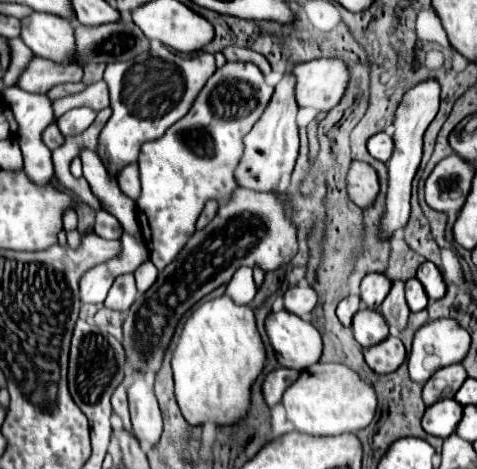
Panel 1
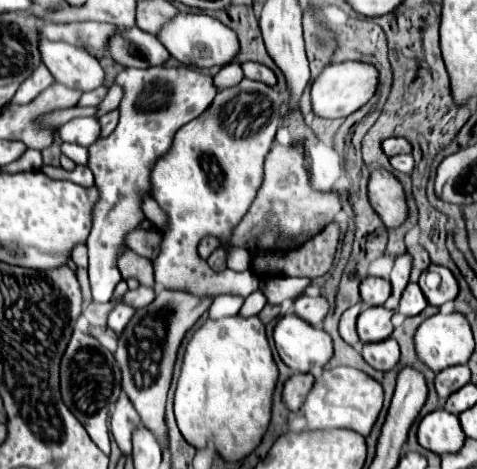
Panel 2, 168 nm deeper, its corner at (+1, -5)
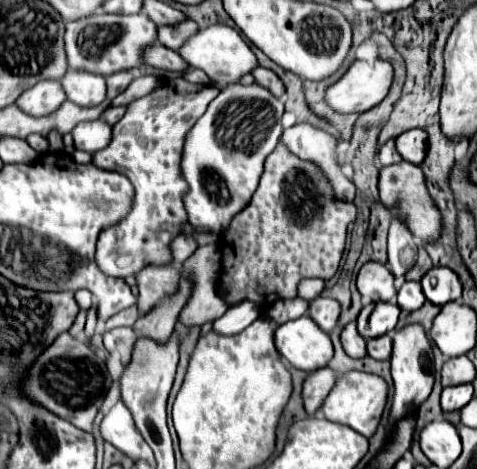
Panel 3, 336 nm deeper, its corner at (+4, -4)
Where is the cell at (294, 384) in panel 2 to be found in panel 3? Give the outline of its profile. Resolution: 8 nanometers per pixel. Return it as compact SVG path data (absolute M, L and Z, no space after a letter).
M321 368L315 370L313 374L309 374L303 382L303 406L307 410L307 414L317 412L317 408L321 406L323 398L329 394L329 390L335 384L335 372L331 368Z

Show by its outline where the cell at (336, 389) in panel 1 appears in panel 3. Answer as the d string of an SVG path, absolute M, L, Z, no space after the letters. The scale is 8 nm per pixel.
M351 370L351 372L337 376L337 384L329 392L329 396L323 400L319 412L323 414L323 418L337 422L337 424L345 424L345 426L353 428L355 432L363 434L365 438L371 438L381 420L385 402L387 402L387 384L381 376Z

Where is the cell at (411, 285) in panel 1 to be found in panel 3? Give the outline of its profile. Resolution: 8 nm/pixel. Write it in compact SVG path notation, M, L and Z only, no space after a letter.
M405 282L401 286L401 290L397 292L397 304L405 314L419 310L425 304L425 294L421 290L421 284L419 282Z

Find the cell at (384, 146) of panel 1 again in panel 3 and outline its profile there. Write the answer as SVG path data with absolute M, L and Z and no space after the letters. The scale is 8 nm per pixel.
M407 130L395 138L395 148L403 160L421 164L425 158L427 134L423 130Z

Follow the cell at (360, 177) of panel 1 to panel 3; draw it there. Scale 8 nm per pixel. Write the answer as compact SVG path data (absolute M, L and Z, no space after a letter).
M403 160L399 164L383 168L379 172L379 198L381 198L381 204L385 204L385 208L391 212L391 216L405 220L407 228L419 242L431 242L439 238L441 214L427 194L425 178L419 166Z

